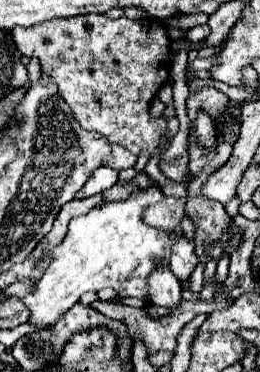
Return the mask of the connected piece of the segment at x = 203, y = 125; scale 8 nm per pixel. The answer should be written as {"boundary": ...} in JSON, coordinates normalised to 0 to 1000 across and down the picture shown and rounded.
{"boundary":[[[765,304],[758,325],[750,325],[750,358],[758,358],[765,384],[773,384],[781,395],[827,406],[827,363],[835,363],[835,352],[827,352],[827,331],[812,325],[804,309]]]}

